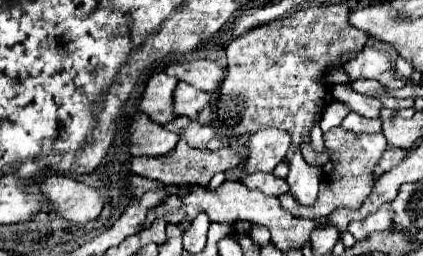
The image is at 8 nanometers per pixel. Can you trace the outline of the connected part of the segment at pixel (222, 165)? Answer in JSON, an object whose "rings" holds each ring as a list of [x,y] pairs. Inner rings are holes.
{"rings":[[[179,139],[175,151],[171,155],[165,155],[165,157],[133,157],[131,161],[131,171],[135,175],[141,175],[141,177],[149,177],[153,181],[159,181],[163,183],[165,187],[171,187],[171,185],[201,185],[201,187],[207,187],[207,183],[211,181],[211,177],[219,171],[227,171],[227,169],[233,169],[233,167],[239,167],[241,163],[245,161],[243,155],[235,153],[231,147],[223,147],[223,149],[217,149],[217,151],[197,151],[193,147],[189,147],[185,143],[185,139]]]}

